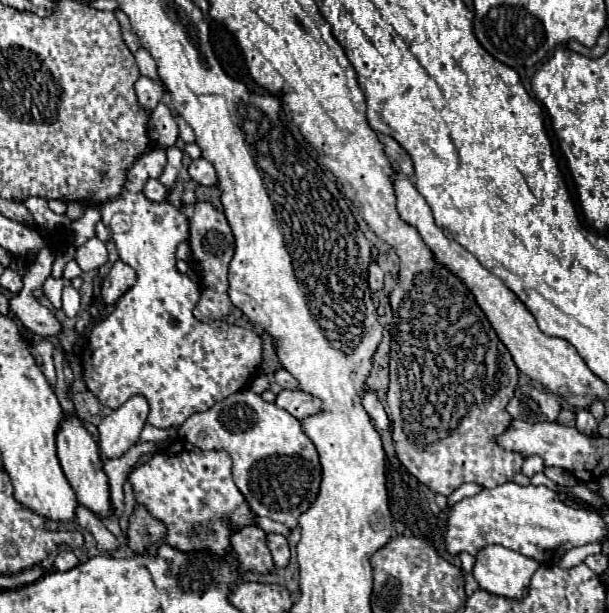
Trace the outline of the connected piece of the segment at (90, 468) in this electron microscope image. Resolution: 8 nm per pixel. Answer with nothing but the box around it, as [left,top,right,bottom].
[56,415,112,517]

